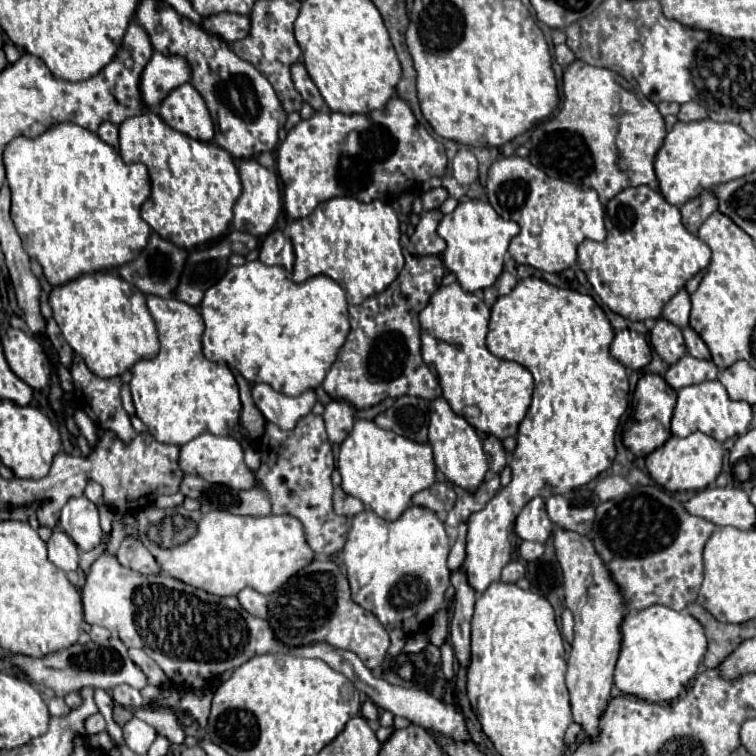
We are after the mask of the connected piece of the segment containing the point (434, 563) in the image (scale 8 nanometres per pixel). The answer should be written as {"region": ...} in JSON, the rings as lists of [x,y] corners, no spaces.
{"region":[[[409,506],[401,518],[389,522],[379,518],[375,512],[365,510],[351,520],[351,530],[347,534],[347,542],[343,548],[343,562],[347,566],[347,578],[351,584],[353,600],[377,616],[377,620],[385,626],[385,630],[401,628],[405,632],[417,632],[433,614],[441,608],[447,608],[445,590],[449,586],[449,536],[445,532],[445,524],[437,518],[435,512],[423,506]]]}

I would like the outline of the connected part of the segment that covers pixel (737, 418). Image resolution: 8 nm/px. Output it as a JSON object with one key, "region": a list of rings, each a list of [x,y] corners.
{"region":[[[711,380],[711,382],[703,382],[703,384],[693,384],[693,386],[685,386],[679,390],[677,396],[677,406],[673,412],[673,420],[671,420],[671,434],[675,436],[689,436],[691,432],[705,432],[709,436],[713,436],[715,440],[723,442],[731,436],[739,436],[743,432],[747,432],[747,426],[753,418],[753,410],[747,402],[735,402],[727,396],[727,390],[723,388],[723,384],[719,380]]]}

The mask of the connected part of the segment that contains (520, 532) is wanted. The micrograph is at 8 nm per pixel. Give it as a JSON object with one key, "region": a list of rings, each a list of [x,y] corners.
{"region":[[[537,496],[523,506],[523,510],[517,516],[515,532],[521,540],[531,540],[531,542],[541,542],[541,544],[551,536],[553,524],[547,518],[543,498]]]}

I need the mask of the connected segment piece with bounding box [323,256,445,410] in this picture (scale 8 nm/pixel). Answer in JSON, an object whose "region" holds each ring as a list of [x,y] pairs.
{"region":[[[407,256],[405,268],[397,280],[381,294],[367,298],[359,306],[349,308],[351,332],[343,350],[353,350],[361,356],[361,368],[345,368],[341,358],[335,360],[323,380],[323,388],[331,398],[347,400],[357,410],[367,410],[387,396],[399,398],[403,394],[423,400],[437,400],[441,386],[437,376],[423,364],[419,340],[419,310],[427,304],[433,292],[441,286],[445,266],[439,256]]]}

